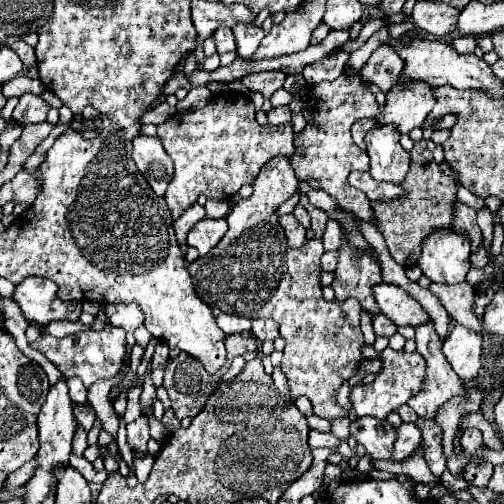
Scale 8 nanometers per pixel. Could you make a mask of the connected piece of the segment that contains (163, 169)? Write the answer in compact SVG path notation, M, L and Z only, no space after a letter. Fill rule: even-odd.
M136 136L132 140L132 160L136 162L140 174L146 178L156 196L164 196L166 188L174 176L172 158L162 148L158 136Z

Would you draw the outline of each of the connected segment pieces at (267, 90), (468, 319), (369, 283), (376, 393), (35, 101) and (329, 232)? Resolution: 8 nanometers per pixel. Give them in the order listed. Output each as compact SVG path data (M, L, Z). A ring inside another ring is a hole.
M260 72L260 74L252 74L252 76L246 76L242 78L242 82L254 90L254 92L260 92L264 96L264 100L270 100L270 96L282 88L284 84L284 72Z
M430 284L430 290L438 296L442 306L448 310L448 314L462 326L474 330L478 336L484 336L484 330L480 326L478 316L472 312L474 302L474 288L470 284Z
M344 236L340 256L338 256L336 278L332 282L332 288L336 292L336 302L356 298L362 310L368 312L370 318L374 318L374 314L380 314L372 292L374 284L378 282L382 282L380 266L366 252L350 246ZM354 252L360 254L358 260L354 260Z
M386 348L382 352L382 370L376 374L376 380L366 386L354 386L354 390L350 392L350 402L354 406L354 412L358 416L374 416L378 420L384 420L390 412L398 410L412 396L418 394L424 380L424 372L426 372L426 362L420 354L396 352L392 348Z
M22 94L14 108L12 118L20 124L40 124L40 122L46 122L48 110L50 110L50 104L46 100L42 100L42 96Z
M328 220L322 242L324 242L324 250L338 250L338 242L342 242L342 228L336 220Z

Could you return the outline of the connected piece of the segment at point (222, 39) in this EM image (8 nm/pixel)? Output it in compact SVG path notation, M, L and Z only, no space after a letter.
M218 28L212 38L214 38L214 42L216 42L218 54L234 52L234 50L236 50L236 46L234 46L234 34L232 34L230 28Z

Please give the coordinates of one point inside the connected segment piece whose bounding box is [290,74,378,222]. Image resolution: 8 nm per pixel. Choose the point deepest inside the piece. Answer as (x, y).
(324, 151)

